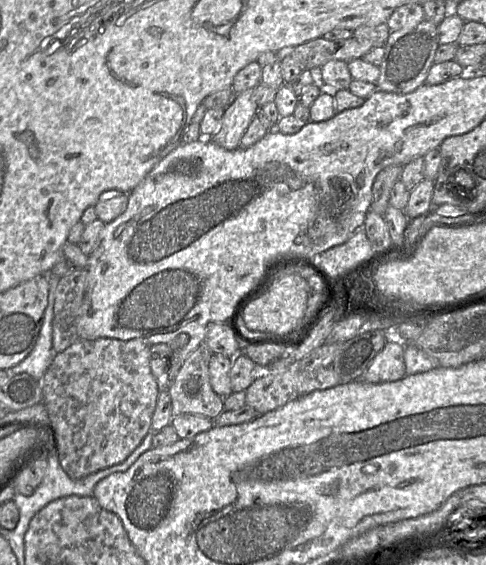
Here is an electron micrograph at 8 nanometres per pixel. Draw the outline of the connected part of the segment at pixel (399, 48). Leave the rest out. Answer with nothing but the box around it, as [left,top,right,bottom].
[375,19,439,94]

